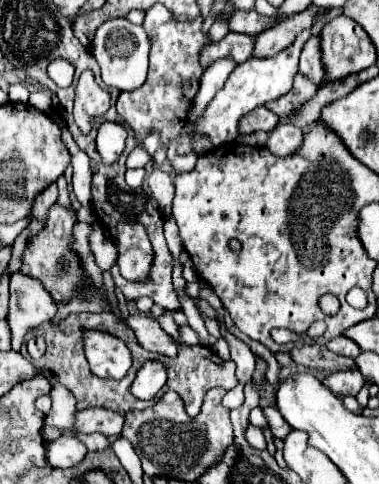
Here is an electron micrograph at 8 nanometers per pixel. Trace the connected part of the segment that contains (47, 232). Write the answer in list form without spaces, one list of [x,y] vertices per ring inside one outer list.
[[[54,203],[44,229],[26,247],[24,263],[22,263],[22,269],[20,269],[22,273],[28,273],[30,277],[36,277],[38,281],[44,281],[44,287],[48,289],[48,293],[52,293],[52,299],[56,303],[72,299],[86,285],[82,265],[78,261],[78,257],[70,251],[72,227],[74,227],[74,211],[62,207],[60,203]]]

